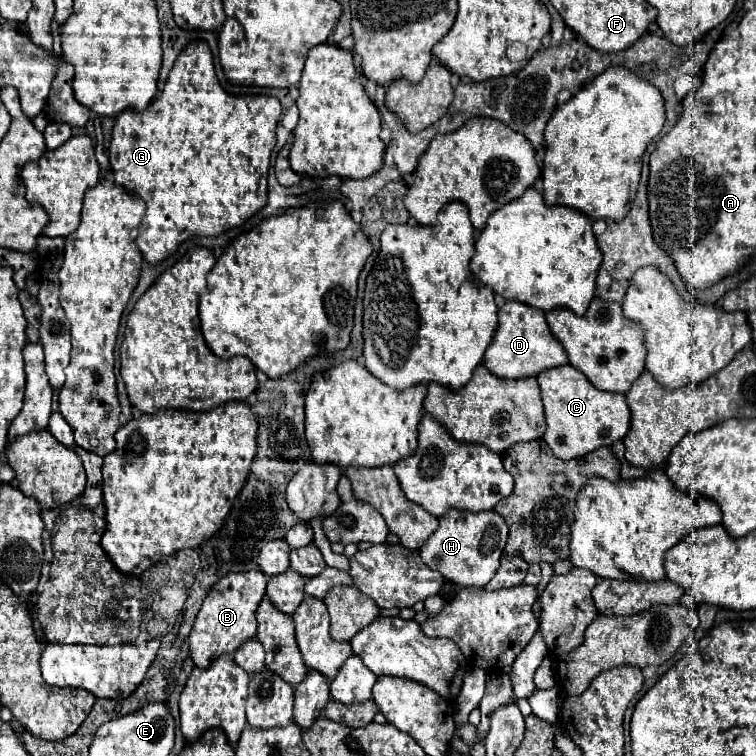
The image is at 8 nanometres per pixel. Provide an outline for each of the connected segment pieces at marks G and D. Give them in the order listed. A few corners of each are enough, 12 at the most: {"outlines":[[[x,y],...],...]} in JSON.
{"outlines":[[[209,45],[117,117],[151,265],[267,203],[283,107],[227,93]],[[505,301],[485,353],[501,379],[567,363],[537,307]]]}

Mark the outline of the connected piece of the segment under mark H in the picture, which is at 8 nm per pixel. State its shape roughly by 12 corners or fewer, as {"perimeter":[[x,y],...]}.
{"perimeter":[[453,513],[419,549],[461,587],[485,587],[509,527],[489,513]]}

